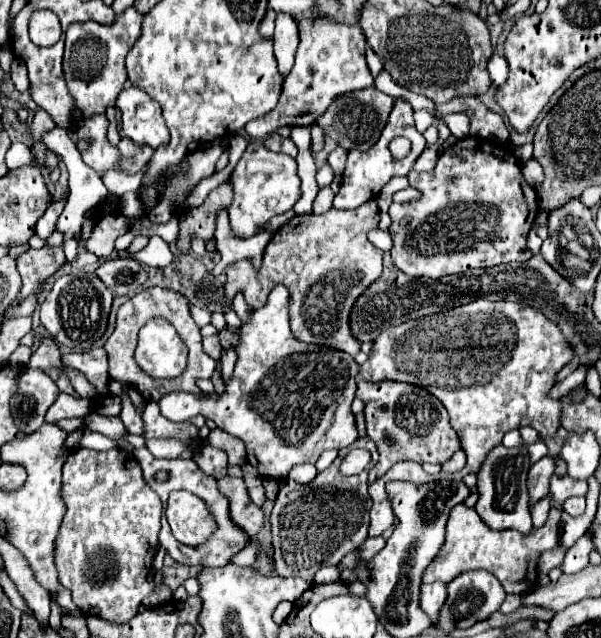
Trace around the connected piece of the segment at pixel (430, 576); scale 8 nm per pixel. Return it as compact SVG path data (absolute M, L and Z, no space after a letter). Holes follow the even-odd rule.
M464 503L456 505L450 511L450 519L446 525L446 541L442 543L434 561L422 573L424 583L448 583L452 577L458 577L470 569L484 569L492 573L504 587L506 593L522 595L526 589L536 585L536 565L542 551L554 549L559 543L560 511L552 505L548 521L542 529L534 529L532 535L524 537L518 531L492 531L476 513L474 507L466 507ZM532 563L532 565L530 565ZM530 575L530 581L524 581Z

